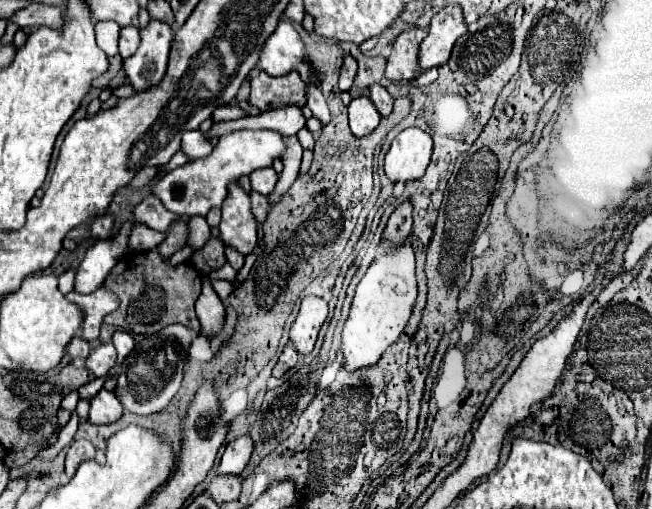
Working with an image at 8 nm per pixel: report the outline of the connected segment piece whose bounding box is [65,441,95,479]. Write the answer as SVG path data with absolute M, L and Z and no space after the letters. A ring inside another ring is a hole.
M73 441L73 445L67 451L67 459L65 459L67 477L71 479L77 471L77 467L87 459L95 459L95 447L89 441Z

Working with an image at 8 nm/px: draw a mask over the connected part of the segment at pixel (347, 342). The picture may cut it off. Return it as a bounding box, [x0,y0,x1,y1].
[341,241,417,373]

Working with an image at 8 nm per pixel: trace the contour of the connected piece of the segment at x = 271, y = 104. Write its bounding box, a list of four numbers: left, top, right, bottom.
[249,73,305,111]

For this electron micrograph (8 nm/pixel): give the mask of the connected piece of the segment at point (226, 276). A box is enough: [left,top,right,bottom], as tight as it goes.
[209,263,237,287]

